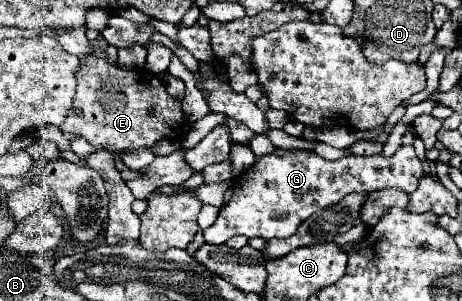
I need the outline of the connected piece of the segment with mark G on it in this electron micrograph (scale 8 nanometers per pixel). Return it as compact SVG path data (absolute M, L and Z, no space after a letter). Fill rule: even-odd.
M400 146L390 158L376 156L346 156L336 162L326 162L314 152L304 150L274 150L262 156L234 182L232 198L220 208L218 220L204 230L208 244L224 244L236 234L248 238L288 238L314 212L338 204L350 192L374 192L386 186L402 188L412 194L418 180L424 176L422 162L416 158L414 146Z

